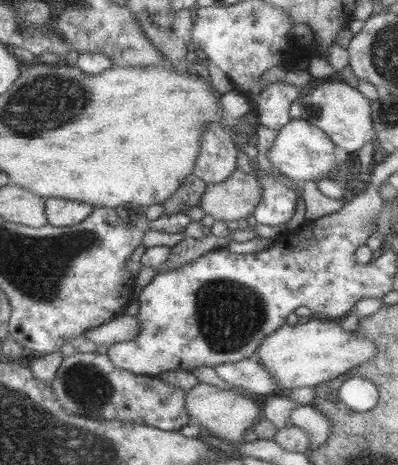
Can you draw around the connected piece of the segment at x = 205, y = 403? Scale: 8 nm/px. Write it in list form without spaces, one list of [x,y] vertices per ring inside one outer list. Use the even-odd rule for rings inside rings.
[[[199,382],[188,390],[188,398],[186,405],[189,406],[192,420],[197,420],[200,426],[212,432],[216,437],[227,439],[236,444],[244,442],[244,432],[253,428],[262,418],[260,415],[261,406],[234,389],[222,390],[213,384]]]

